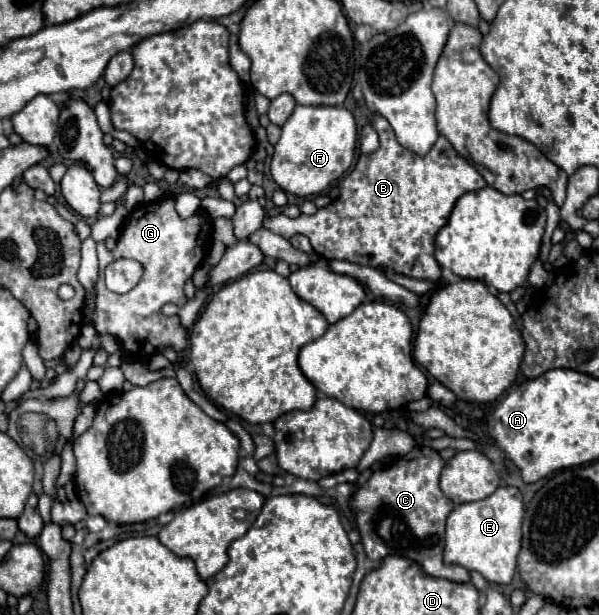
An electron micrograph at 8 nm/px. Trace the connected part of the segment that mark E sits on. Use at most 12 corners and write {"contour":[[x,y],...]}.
{"contour":[[521,492],[455,506],[443,562],[509,584],[521,549]]}

